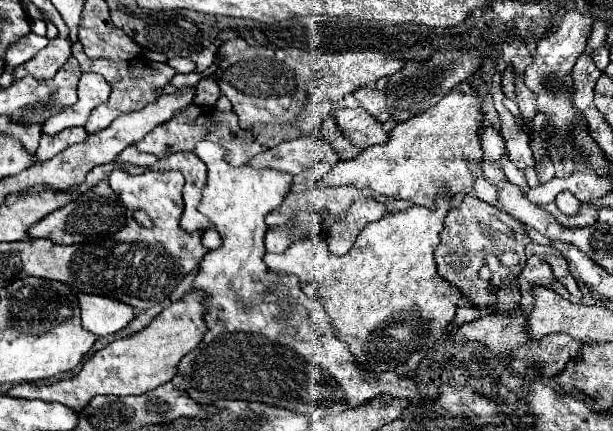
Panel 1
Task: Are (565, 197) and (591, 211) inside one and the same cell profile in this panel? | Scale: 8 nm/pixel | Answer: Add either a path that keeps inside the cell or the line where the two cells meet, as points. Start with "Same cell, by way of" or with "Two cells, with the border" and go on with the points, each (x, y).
Two cells, with the border (554, 203), (557, 205), (557, 208), (563, 214), (565, 214), (565, 216), (574, 216), (575, 214), (578, 214), (579, 210), (581, 210), (582, 203)

